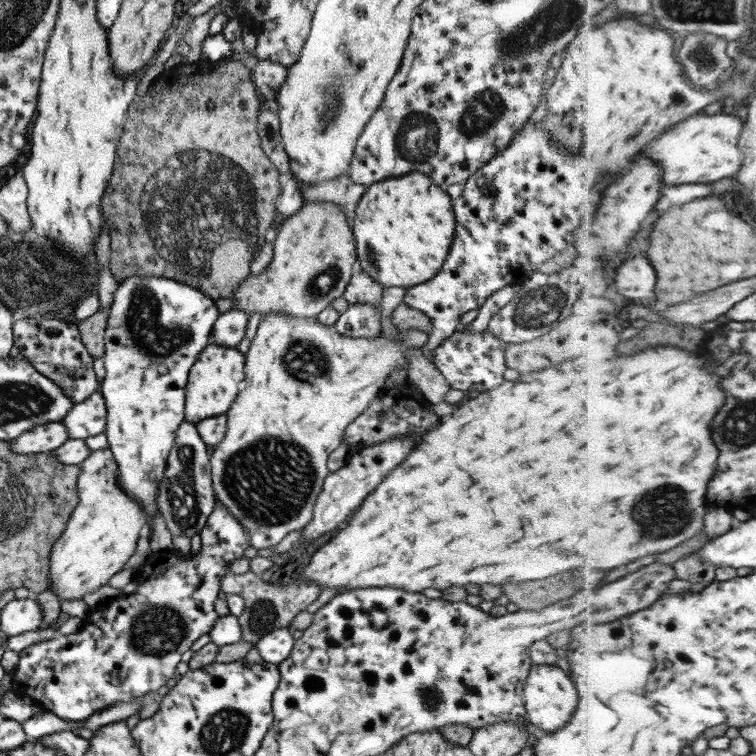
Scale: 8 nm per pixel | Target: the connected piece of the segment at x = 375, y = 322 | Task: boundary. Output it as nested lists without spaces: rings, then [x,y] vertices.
[[[367,303],[348,305],[333,324],[335,330],[351,338],[372,337],[380,332],[380,312]]]

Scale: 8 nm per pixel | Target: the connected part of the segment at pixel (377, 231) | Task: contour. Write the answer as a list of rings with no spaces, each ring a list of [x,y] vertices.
[[[411,171],[366,186],[355,206],[351,232],[363,272],[381,286],[406,289],[429,280],[442,267],[454,237],[452,202],[426,174]]]

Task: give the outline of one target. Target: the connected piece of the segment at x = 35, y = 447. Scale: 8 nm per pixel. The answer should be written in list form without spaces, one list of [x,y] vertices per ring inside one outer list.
[[[61,421],[33,425],[13,440],[9,440],[9,450],[13,454],[41,454],[55,451],[68,438],[65,425]]]

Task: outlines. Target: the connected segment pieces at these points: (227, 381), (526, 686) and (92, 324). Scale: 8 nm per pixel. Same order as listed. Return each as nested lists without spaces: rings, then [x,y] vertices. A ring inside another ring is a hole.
[[[207,343],[188,370],[184,394],[184,420],[195,424],[227,412],[244,379],[244,354],[236,347]]]
[[[531,663],[527,676],[523,681],[522,699],[524,717],[535,728],[549,733],[557,732],[570,719],[578,701],[576,688],[567,675],[563,665],[536,665]]]
[[[105,308],[75,323],[80,341],[83,343],[83,346],[86,347],[86,351],[92,358],[102,357],[103,335],[108,312],[108,308]]]

